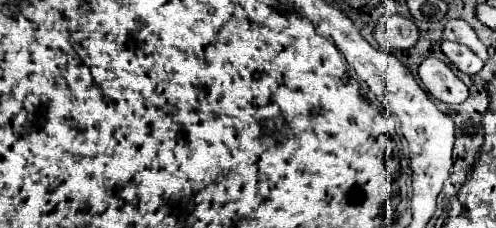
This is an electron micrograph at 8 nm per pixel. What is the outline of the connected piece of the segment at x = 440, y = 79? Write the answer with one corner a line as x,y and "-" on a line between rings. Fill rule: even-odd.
426,58
418,68
418,76
428,94
446,104
460,104
468,98
466,84
452,72
446,62
438,58

